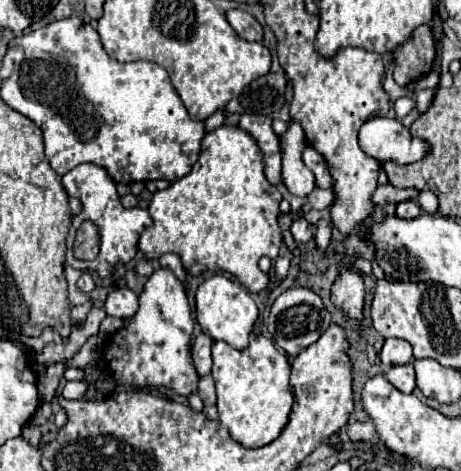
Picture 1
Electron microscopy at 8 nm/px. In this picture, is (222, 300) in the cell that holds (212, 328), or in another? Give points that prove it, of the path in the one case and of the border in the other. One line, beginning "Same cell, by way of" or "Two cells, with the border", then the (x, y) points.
Same cell, by way of (215, 310)

